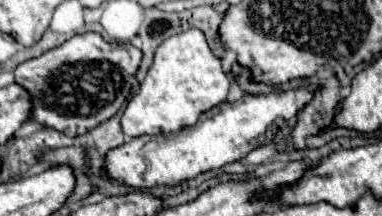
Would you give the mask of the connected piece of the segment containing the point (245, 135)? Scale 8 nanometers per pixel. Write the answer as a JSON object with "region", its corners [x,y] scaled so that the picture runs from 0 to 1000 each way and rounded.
{"region":[[[827,398],[754,417],[743,435],[644,435],[607,481],[571,481],[555,509],[529,519],[508,583],[487,583],[445,620],[340,639],[319,676],[283,694],[272,731],[272,806],[293,843],[361,880],[424,852],[461,861],[482,833],[503,833],[529,796],[628,741],[675,676],[707,667],[728,593],[738,593],[754,546],[770,546],[780,509],[817,463],[822,417]]]}

